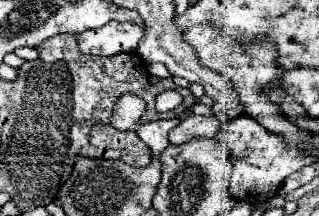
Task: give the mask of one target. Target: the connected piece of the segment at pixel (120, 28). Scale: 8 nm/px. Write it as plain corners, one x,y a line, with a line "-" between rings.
110,20
100,28
76,34
80,52
94,56
114,56
120,52
134,52
142,36
144,28
134,26
132,22
116,20

